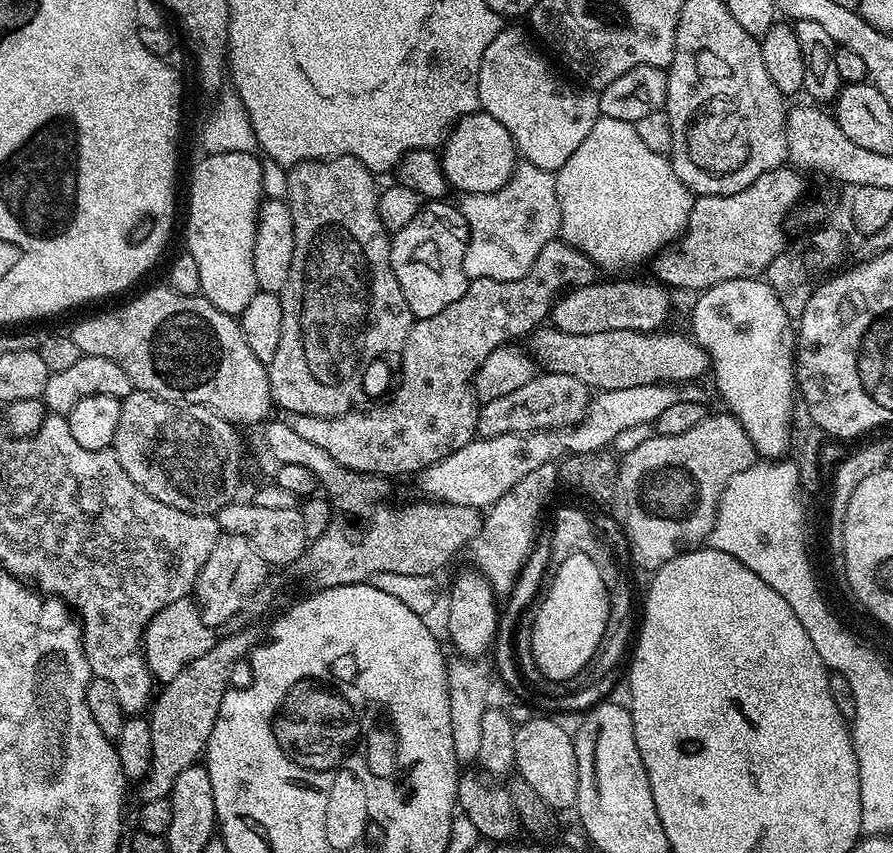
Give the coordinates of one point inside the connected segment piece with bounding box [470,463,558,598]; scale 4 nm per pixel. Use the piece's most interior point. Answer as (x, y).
(505, 539)

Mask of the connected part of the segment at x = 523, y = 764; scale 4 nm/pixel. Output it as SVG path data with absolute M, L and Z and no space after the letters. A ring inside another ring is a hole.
M536 714L521 723L514 734L514 768L519 776L542 797L553 810L568 808L580 792L580 764L576 761L576 744L556 718Z

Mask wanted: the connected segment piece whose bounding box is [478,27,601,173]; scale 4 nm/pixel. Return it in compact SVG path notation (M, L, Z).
M505 27L486 46L478 74L480 108L506 126L517 153L527 163L555 173L582 146L582 138L594 130L594 122L601 117L600 97L595 91L571 88L560 80L547 58L528 41L529 33L525 32Z

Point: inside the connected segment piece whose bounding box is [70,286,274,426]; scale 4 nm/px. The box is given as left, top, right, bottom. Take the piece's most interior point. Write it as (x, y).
(182, 348)

